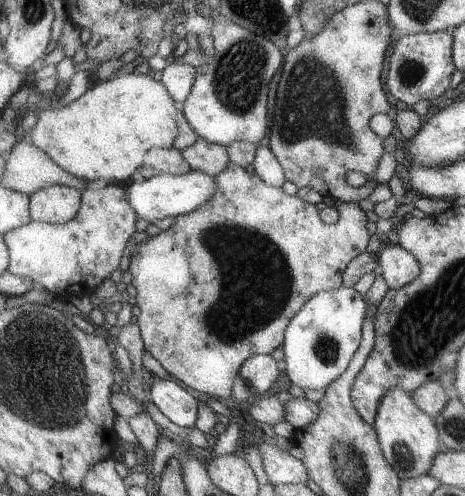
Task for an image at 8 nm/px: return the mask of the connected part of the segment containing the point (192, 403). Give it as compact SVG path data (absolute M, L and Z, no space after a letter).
M157 380L149 388L149 396L175 424L183 428L193 428L197 424L201 402L191 394L191 390L183 388L183 384L173 380Z

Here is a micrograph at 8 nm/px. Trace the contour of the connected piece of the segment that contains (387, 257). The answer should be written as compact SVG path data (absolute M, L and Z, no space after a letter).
M385 244L385 246L375 248L375 252L377 252L377 260L383 268L383 276L387 278L391 290L409 286L423 272L423 264L419 262L419 258L403 246Z

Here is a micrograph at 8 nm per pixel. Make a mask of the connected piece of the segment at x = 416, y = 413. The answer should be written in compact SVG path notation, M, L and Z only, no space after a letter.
M391 388L383 396L375 428L379 432L383 454L387 456L391 466L399 472L401 480L425 476L431 470L439 452L443 450L437 418L423 412L423 408L419 408L419 404L415 402L415 396L403 388Z

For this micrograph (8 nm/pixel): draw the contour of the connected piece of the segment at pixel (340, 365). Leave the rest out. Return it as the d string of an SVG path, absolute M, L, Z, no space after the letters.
M339 288L333 292L321 292L313 296L307 306L291 320L287 328L287 342L283 346L291 384L309 390L327 390L349 368L355 354L361 350L363 332L367 322L367 300L353 288Z

